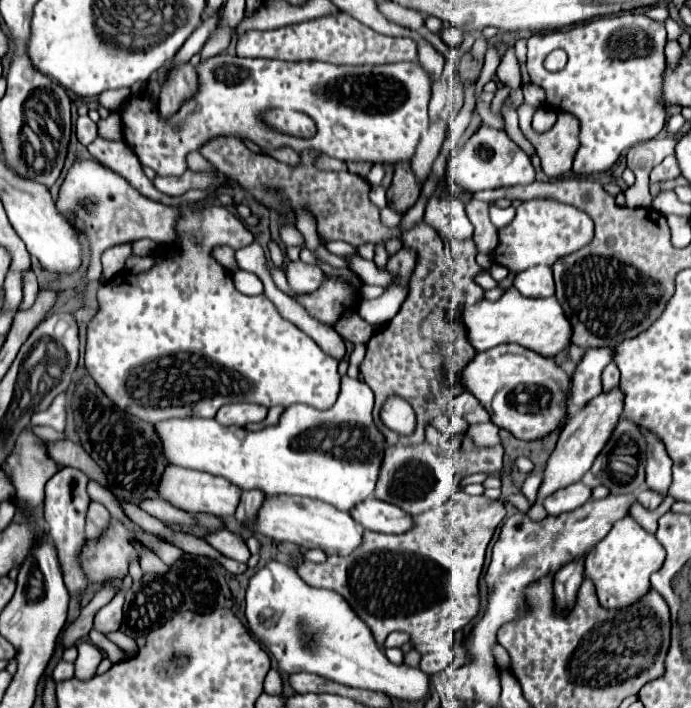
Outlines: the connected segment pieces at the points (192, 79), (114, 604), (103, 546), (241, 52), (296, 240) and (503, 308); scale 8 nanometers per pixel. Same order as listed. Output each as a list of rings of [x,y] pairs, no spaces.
[[[188,63],[180,65],[178,69],[174,69],[168,77],[168,83],[162,85],[162,93],[160,93],[160,103],[158,103],[158,111],[164,119],[170,119],[174,113],[180,111],[180,107],[190,101],[196,93],[198,93],[198,75],[196,69]]]
[[[126,575],[122,579],[122,585],[120,585],[120,591],[116,593],[116,597],[106,605],[102,607],[96,617],[94,617],[94,629],[100,631],[100,633],[112,633],[112,631],[118,631],[120,629],[120,623],[122,623],[122,605],[124,605],[124,595],[126,591],[132,587],[132,577]]]
[[[112,521],[110,529],[98,541],[88,541],[82,565],[90,583],[104,583],[110,577],[122,579],[126,575],[130,559],[138,559],[130,539],[136,537],[122,523]]]
[[[332,13],[298,25],[272,31],[252,31],[238,39],[238,57],[262,57],[280,61],[324,61],[332,65],[384,65],[398,61],[416,61],[418,43],[410,37],[386,37],[362,25],[348,13]]]
[[[282,227],[280,237],[286,247],[300,247],[304,245],[304,235],[296,227]]]
[[[510,287],[498,301],[480,301],[476,305],[466,305],[462,313],[462,321],[468,327],[468,337],[472,347],[478,351],[488,351],[502,343],[516,343],[526,349],[532,349],[544,357],[554,357],[560,351],[570,347],[572,327],[564,315],[556,297],[546,299],[528,299],[518,293],[518,289]]]

